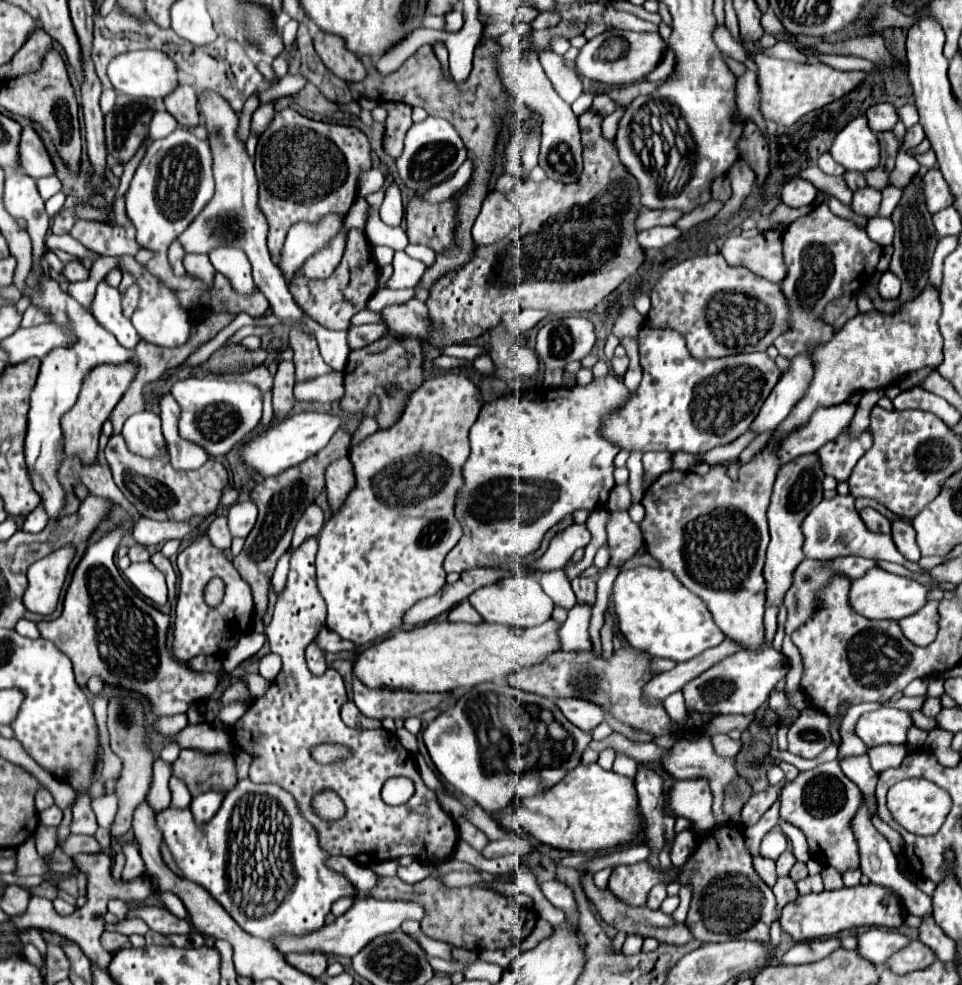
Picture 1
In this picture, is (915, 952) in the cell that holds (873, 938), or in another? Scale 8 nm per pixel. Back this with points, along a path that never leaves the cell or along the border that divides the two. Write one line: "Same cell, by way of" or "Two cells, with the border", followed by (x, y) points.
Two cells, with the border (886, 967), (890, 957), (893, 957), (894, 953), (909, 945), (912, 938)

